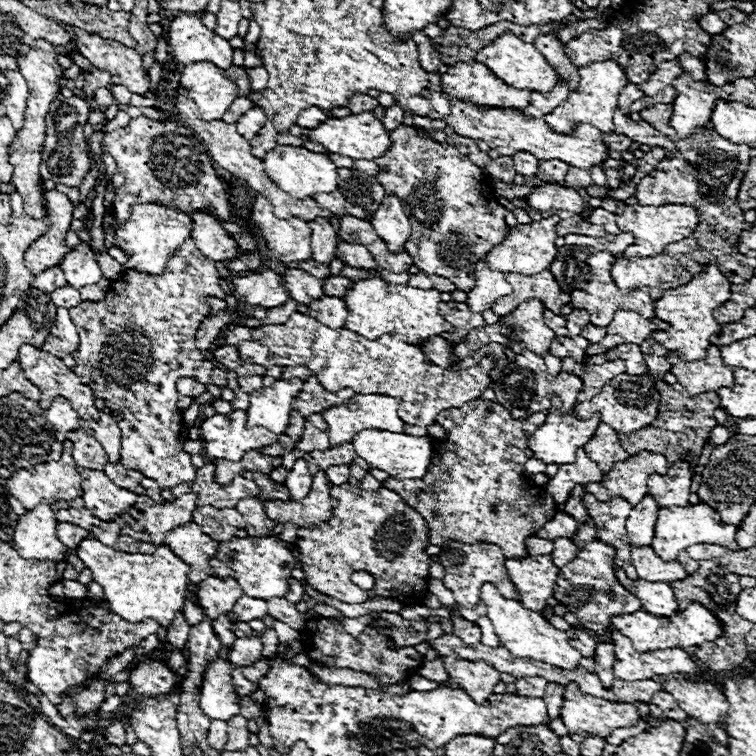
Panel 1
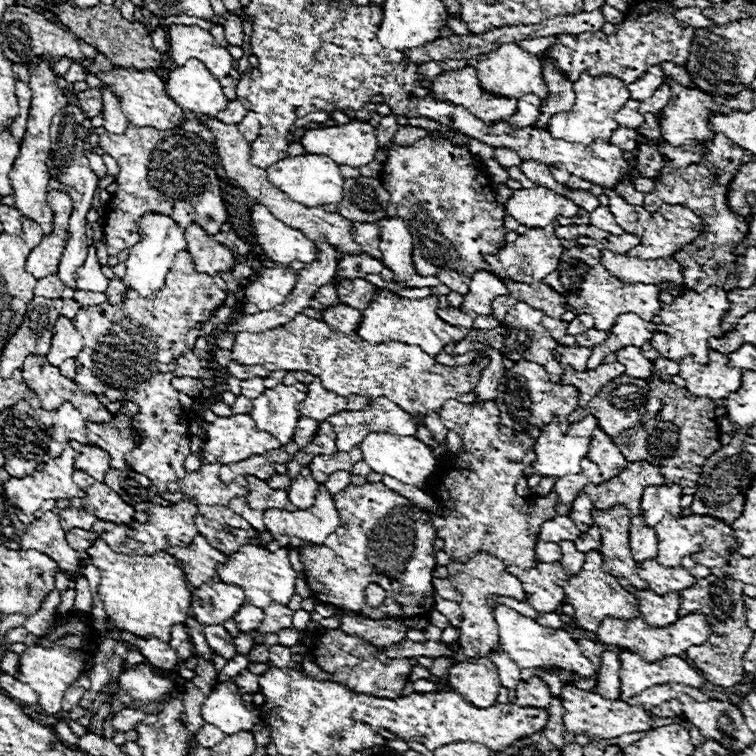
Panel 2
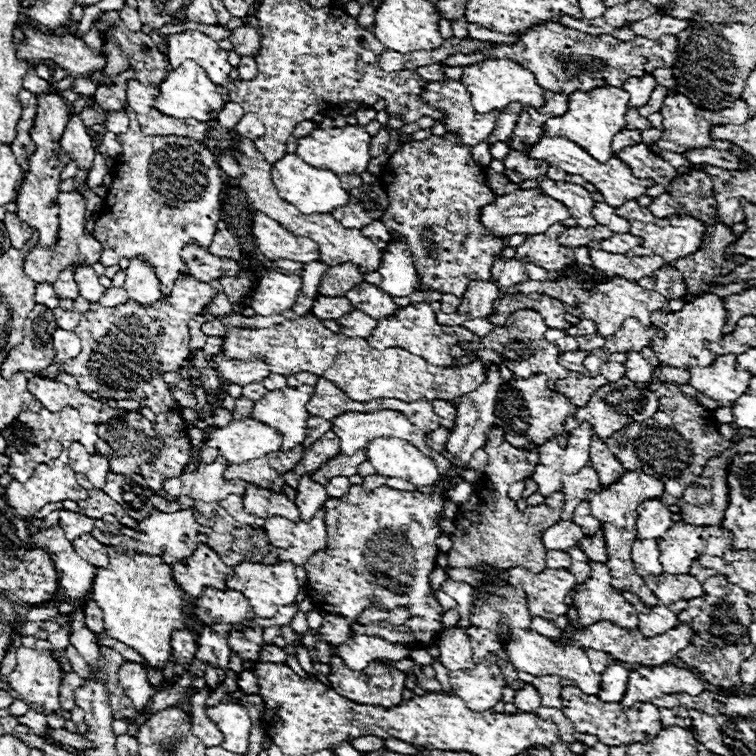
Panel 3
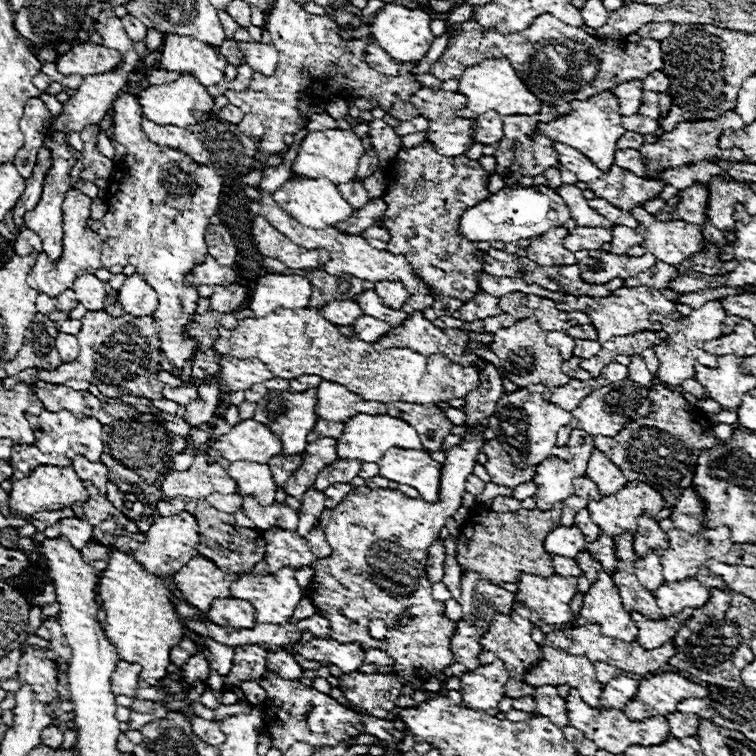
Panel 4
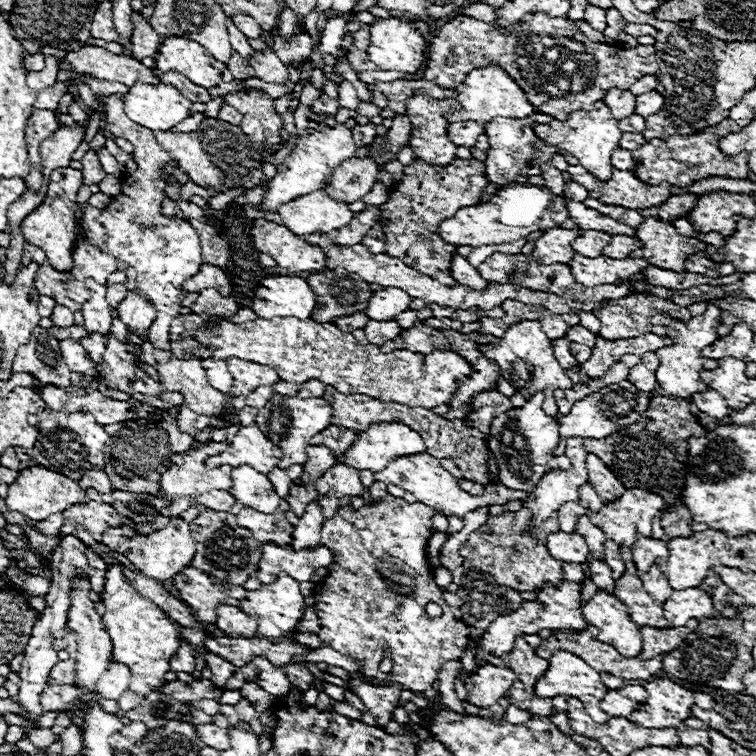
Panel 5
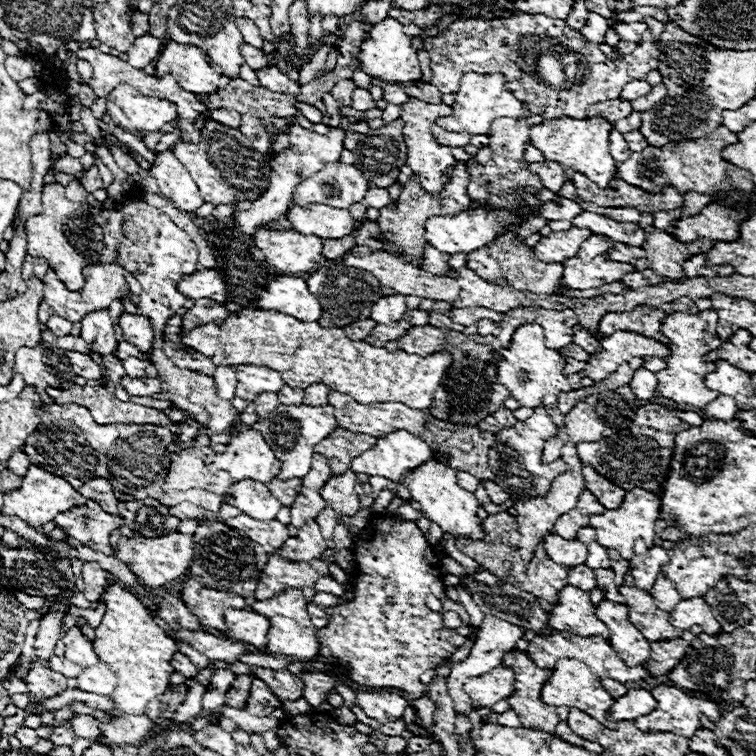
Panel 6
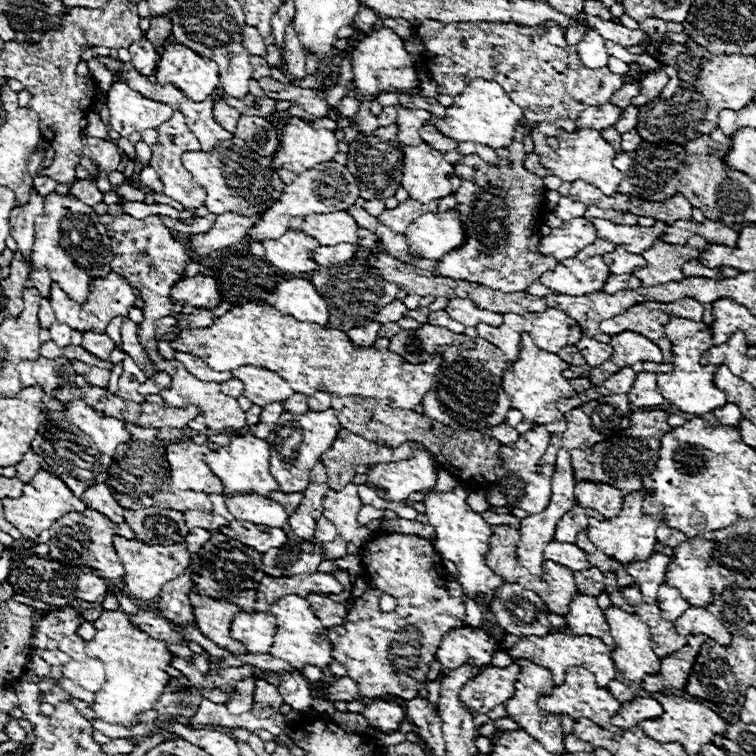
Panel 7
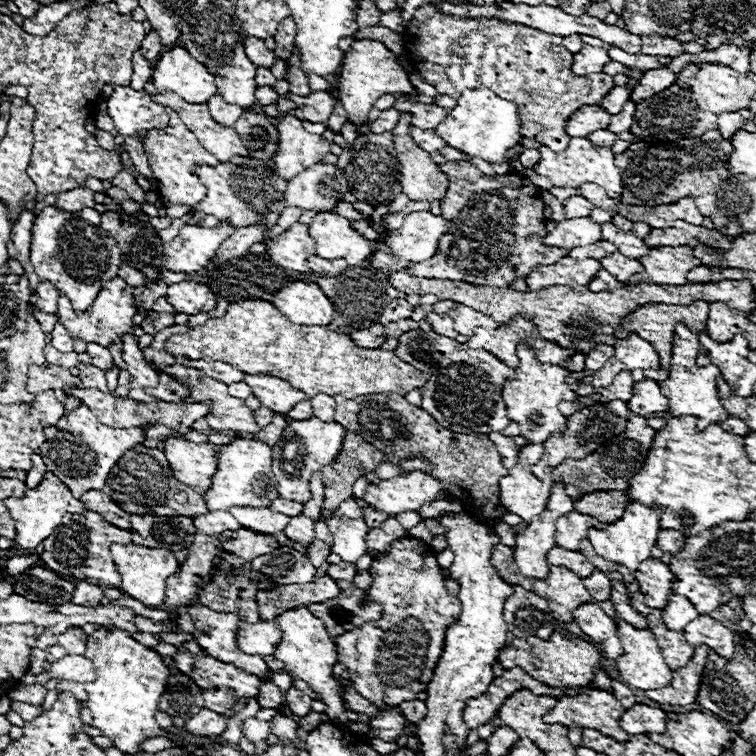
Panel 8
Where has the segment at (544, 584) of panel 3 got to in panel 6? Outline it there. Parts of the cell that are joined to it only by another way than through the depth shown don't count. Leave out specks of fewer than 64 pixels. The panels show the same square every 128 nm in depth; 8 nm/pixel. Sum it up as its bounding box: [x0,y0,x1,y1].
[446,586,610,716]

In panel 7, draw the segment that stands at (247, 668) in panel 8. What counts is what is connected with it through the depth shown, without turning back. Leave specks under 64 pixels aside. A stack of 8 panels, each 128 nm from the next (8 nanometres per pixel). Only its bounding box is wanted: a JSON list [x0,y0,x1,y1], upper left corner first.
[190,592,248,656]

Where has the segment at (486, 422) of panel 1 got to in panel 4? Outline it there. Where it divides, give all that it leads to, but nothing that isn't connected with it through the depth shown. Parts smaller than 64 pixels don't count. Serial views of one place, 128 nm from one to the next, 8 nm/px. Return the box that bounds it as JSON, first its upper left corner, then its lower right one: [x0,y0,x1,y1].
[456,440,560,584]

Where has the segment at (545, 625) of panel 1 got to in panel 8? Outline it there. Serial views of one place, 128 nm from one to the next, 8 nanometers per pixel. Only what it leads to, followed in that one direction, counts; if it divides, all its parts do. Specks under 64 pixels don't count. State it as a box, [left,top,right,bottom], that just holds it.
[544,688,630,742]

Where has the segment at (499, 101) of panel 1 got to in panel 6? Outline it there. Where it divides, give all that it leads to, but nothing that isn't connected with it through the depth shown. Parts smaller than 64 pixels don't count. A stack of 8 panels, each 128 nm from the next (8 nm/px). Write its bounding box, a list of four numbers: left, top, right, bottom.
[400,100,456,194]

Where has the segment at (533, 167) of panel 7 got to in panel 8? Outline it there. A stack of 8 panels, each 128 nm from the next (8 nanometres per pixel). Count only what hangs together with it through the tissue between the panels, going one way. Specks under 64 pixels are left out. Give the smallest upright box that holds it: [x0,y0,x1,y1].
[520,148,540,168]

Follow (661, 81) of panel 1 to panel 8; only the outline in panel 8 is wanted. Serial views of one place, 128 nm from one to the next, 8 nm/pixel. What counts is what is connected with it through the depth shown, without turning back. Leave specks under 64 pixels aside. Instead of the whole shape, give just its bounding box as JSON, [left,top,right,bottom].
[566,108,610,138]

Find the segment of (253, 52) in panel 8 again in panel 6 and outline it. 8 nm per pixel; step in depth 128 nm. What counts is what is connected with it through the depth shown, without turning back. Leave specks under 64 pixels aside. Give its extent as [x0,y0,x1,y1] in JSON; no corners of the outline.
[236,18,264,48]

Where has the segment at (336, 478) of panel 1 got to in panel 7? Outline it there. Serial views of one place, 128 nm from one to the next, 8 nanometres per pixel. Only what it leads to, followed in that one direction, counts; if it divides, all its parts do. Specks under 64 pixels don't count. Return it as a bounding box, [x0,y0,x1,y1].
[314,518,336,542]

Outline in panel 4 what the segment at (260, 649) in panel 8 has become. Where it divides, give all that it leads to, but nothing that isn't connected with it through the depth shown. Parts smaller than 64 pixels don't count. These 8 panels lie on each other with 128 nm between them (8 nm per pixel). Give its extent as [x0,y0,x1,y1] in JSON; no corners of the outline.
[208,598,256,628]

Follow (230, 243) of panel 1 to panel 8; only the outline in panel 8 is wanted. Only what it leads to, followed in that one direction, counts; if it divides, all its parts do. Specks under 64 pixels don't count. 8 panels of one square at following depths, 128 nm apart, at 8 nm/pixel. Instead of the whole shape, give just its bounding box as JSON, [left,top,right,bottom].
[166,280,216,314]

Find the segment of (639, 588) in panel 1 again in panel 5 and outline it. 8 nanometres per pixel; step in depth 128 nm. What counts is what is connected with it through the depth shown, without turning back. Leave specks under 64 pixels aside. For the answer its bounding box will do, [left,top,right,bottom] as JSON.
[640,620,696,660]

